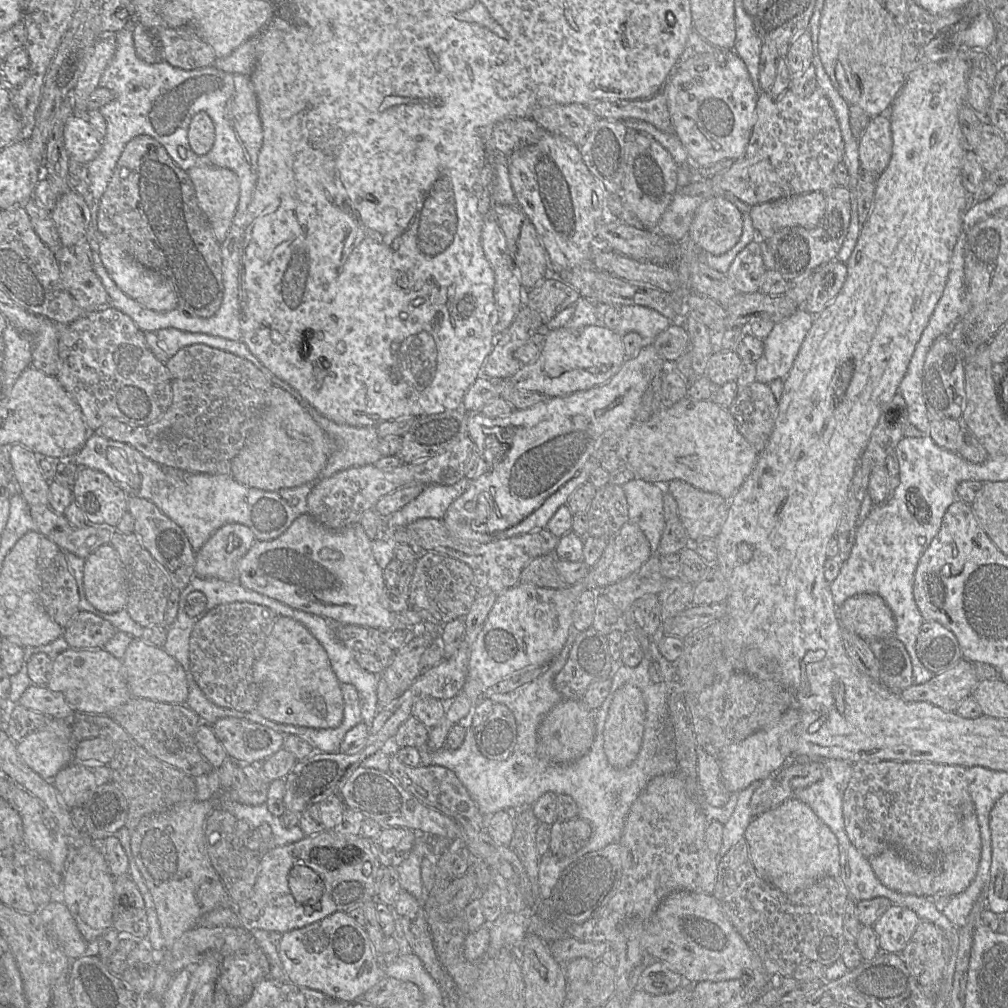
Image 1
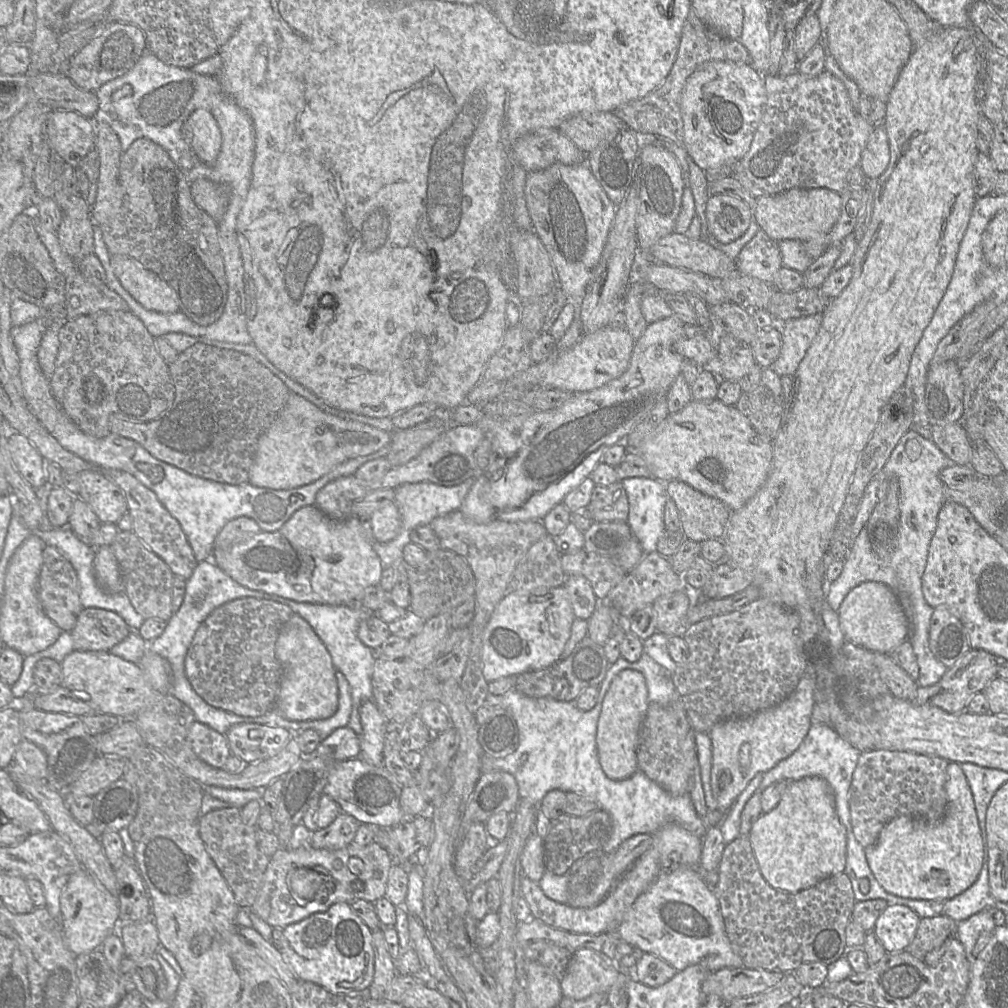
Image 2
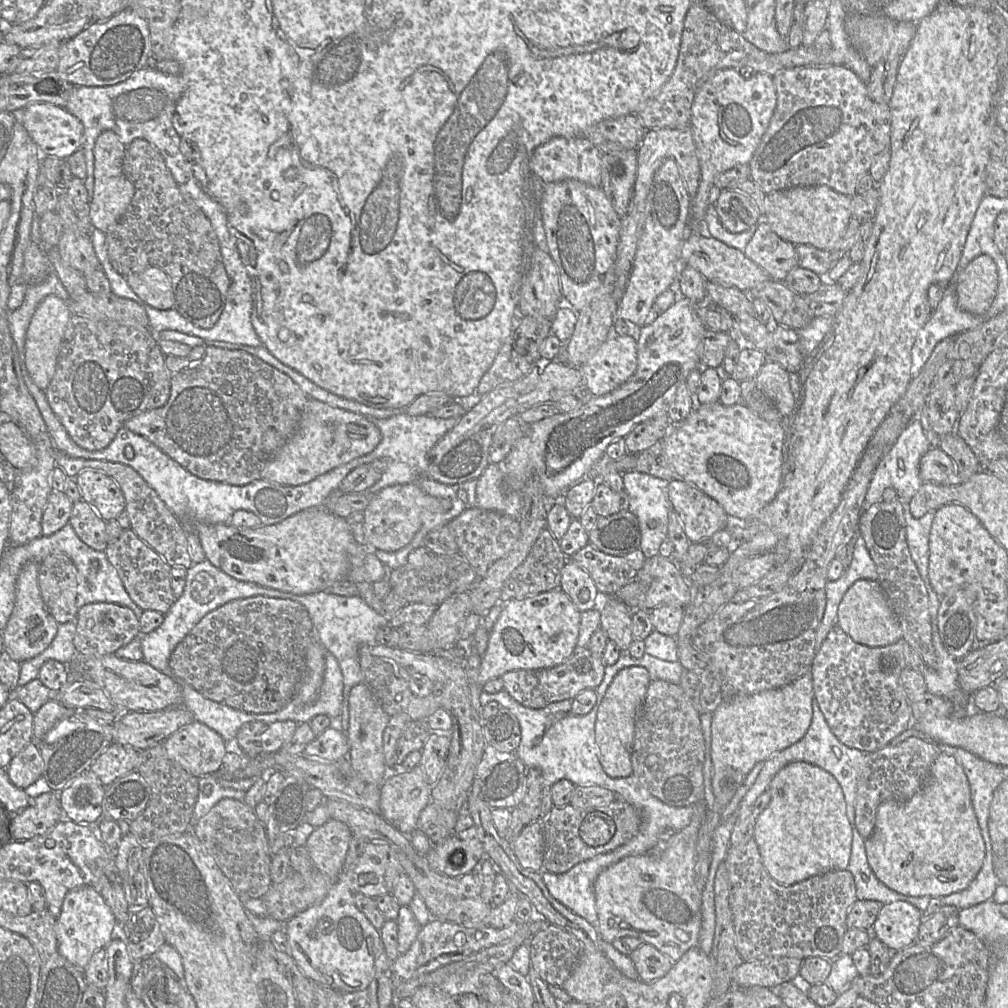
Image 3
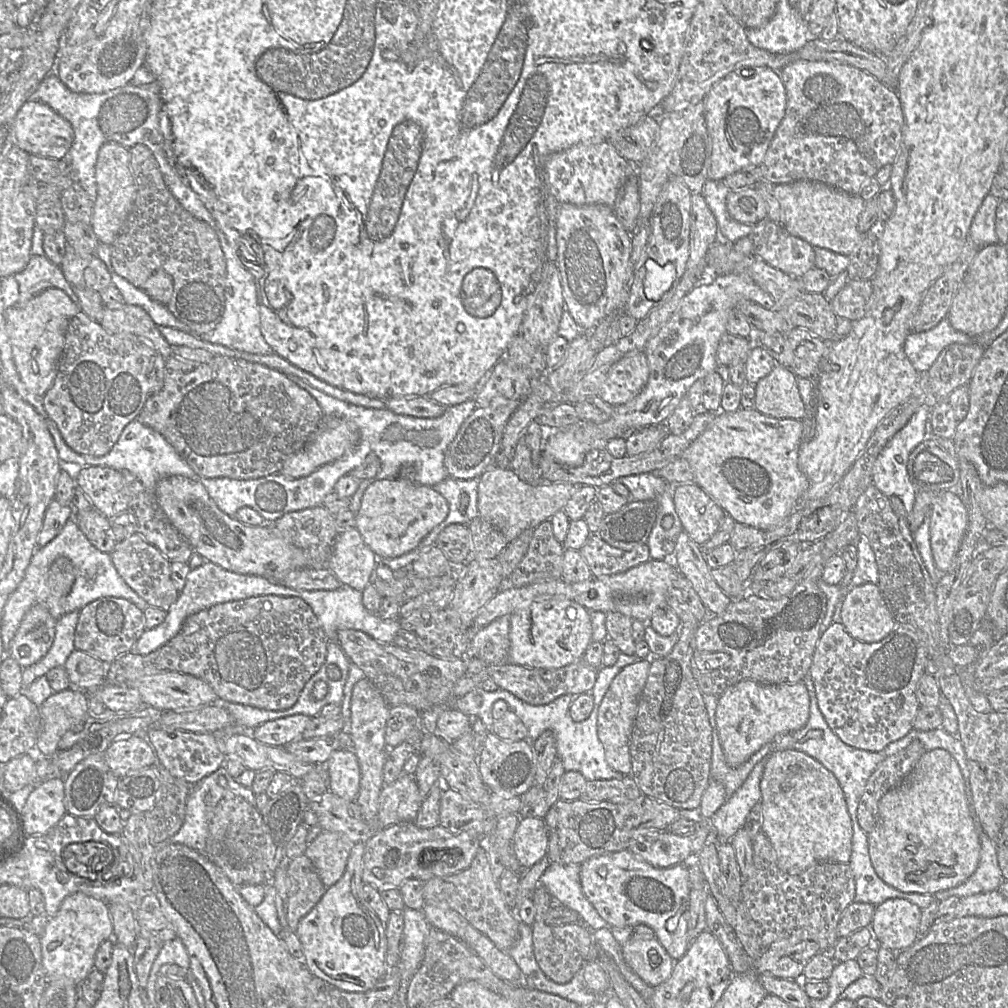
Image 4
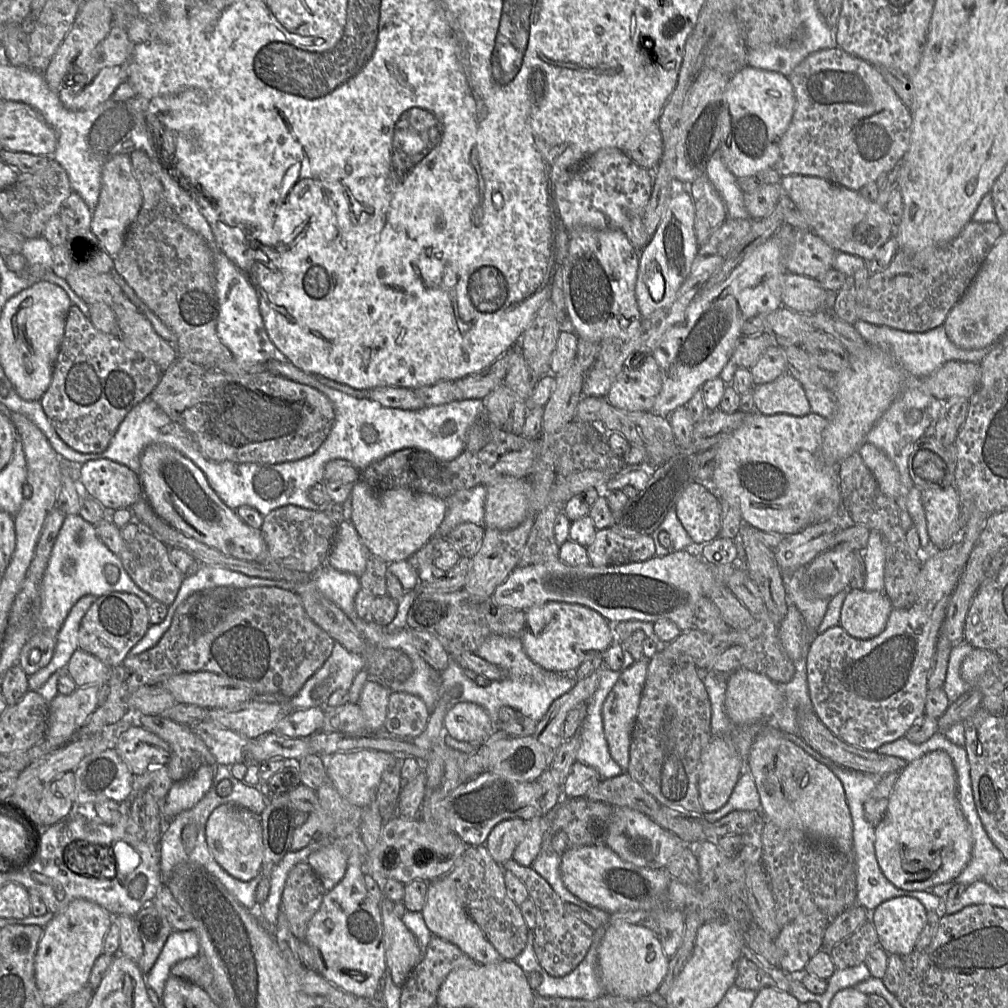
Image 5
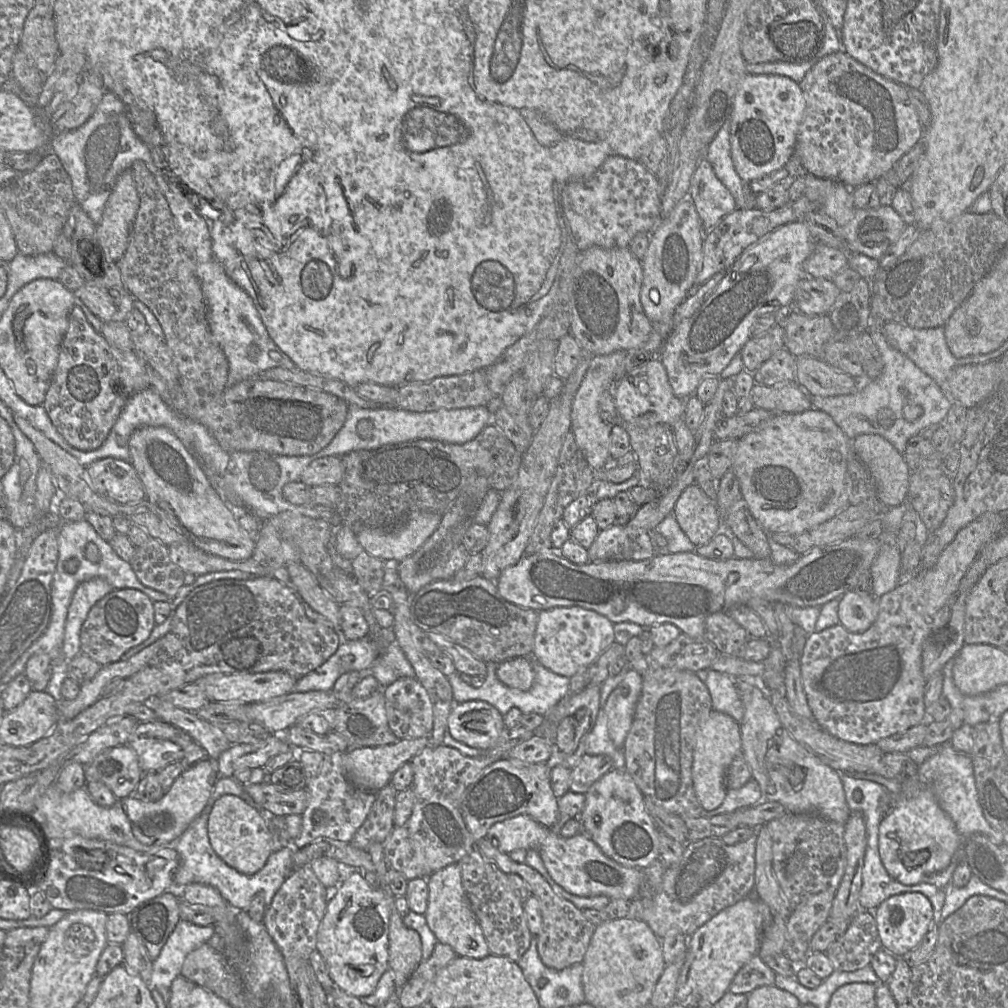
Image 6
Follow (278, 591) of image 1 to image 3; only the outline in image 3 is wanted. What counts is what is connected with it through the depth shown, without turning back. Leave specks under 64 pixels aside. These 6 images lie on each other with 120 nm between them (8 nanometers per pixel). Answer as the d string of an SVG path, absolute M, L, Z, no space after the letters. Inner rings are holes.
M313 506L272 525L261 525L256 528L238 528L228 523L201 524L196 529L206 559L233 578L245 582L289 592L297 595L327 591L335 582L347 579L349 556L366 552L364 568L367 581L374 583L387 577L389 570L377 558L374 550L366 551L358 544L346 522L346 519L335 515L324 506Z

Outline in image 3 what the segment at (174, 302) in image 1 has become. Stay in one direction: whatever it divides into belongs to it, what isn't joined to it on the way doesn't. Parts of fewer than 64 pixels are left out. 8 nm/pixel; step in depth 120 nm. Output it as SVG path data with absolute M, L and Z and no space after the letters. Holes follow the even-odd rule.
M147 268L124 276L131 289L148 305L158 310L174 308L174 294L168 275L160 268Z

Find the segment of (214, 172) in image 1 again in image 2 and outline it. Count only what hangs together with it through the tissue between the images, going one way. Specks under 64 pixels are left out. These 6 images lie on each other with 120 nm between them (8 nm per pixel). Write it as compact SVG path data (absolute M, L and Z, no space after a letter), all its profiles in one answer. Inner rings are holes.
M199 178L190 183L196 205L219 223L229 204L229 189L219 183Z

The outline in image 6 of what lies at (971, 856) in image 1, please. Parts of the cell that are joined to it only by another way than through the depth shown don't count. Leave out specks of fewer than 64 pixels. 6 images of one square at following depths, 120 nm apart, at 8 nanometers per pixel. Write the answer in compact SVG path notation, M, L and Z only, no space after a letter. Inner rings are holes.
M917 775L901 780L902 791L892 797L892 808L879 825L878 848L888 874L904 885L916 885L935 872L942 871L951 862L962 838L951 818L941 809L932 791L919 782Z

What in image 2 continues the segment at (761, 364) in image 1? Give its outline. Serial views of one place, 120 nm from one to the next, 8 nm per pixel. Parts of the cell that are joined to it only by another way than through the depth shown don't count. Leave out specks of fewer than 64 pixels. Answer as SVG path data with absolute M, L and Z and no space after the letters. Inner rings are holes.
M822 313L789 320L773 317L772 327L780 331L782 345L778 358L769 367L779 376L793 376L817 335L822 321Z

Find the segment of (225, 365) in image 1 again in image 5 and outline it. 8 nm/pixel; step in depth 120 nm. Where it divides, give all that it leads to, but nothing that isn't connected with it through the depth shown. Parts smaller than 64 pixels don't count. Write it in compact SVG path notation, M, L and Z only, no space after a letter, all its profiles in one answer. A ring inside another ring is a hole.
M177 358L163 372L150 398L194 438L201 453L215 462L275 464L313 454L328 437L335 419L329 398L319 390L270 371L230 374Z

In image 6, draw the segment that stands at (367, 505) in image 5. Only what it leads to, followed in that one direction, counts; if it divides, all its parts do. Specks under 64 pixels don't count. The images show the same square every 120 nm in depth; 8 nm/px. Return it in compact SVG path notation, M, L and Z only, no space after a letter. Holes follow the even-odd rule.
M418 511L394 528L364 527L356 536L369 555L383 561L401 562L413 555L431 537L441 521L440 514Z

